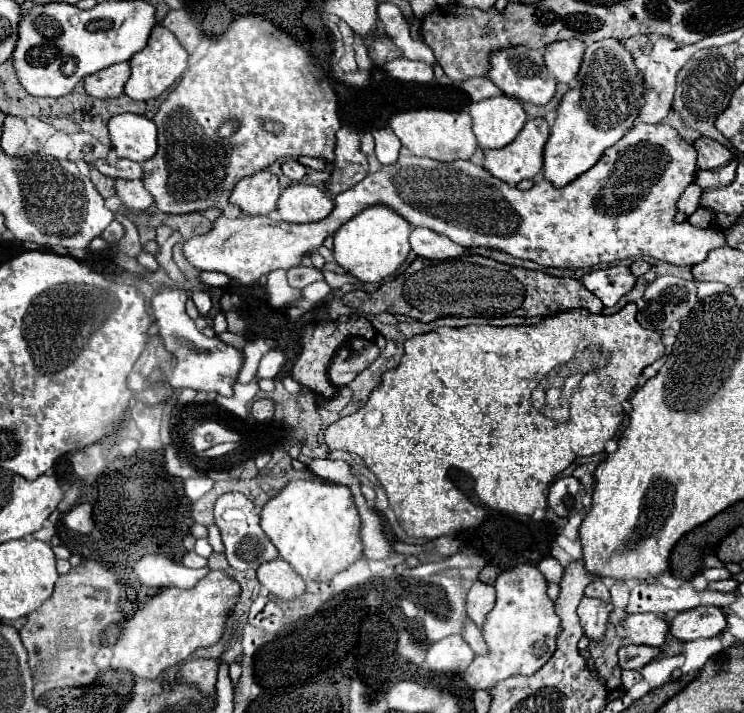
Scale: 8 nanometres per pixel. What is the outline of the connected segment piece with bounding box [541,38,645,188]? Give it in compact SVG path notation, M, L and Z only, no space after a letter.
M609 38L589 44L577 84L563 96L557 108L557 120L543 152L543 178L555 188L563 188L595 166L601 154L633 128L643 94L645 86L637 84L633 56L619 40Z

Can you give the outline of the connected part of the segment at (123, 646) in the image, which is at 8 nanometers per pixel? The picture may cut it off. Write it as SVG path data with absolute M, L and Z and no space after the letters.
M209 572L189 590L165 588L157 592L145 606L125 622L119 640L113 646L111 666L129 670L141 678L157 678L169 666L187 660L197 648L219 642L227 614L239 596L239 584L225 572Z

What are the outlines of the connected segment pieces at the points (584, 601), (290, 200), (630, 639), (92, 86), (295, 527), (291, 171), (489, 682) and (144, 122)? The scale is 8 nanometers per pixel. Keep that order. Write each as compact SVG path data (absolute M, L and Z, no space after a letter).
M581 598L581 604L577 608L583 632L589 640L601 642L607 630L607 620L609 620L609 612L607 612L607 604L603 600L597 598Z
M291 184L281 192L277 212L285 222L317 222L333 210L333 200L317 186Z
M629 614L623 622L627 632L625 644L647 644L647 646L661 646L669 634L669 622L657 614Z
M121 62L117 66L109 66L105 70L99 70L99 74L87 76L85 90L93 98L117 98L123 94L123 86L129 80L131 68L129 62Z
M291 480L261 510L261 528L277 546L279 556L305 580L327 582L363 556L361 516L347 486L329 486L315 480Z
M287 160L287 162L283 162L281 170L283 170L283 174L285 174L287 178L291 178L291 180L295 180L295 182L299 182L299 180L305 176L305 166L303 166L301 162L297 162L297 160Z
M523 564L505 570L495 580L495 590L495 608L487 614L483 624L483 638L489 646L489 654L477 656L471 666L461 674L471 690L487 690L515 674L535 674L553 656L555 638L561 628L561 620L555 614L555 604L547 596L547 580L535 566Z
M117 114L107 122L117 158L145 162L157 152L157 126L139 114Z

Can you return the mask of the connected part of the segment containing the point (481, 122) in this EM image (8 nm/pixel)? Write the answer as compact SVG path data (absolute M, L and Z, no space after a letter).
M509 96L475 102L469 106L469 114L473 118L473 134L483 150L495 150L511 144L527 122L523 104Z

